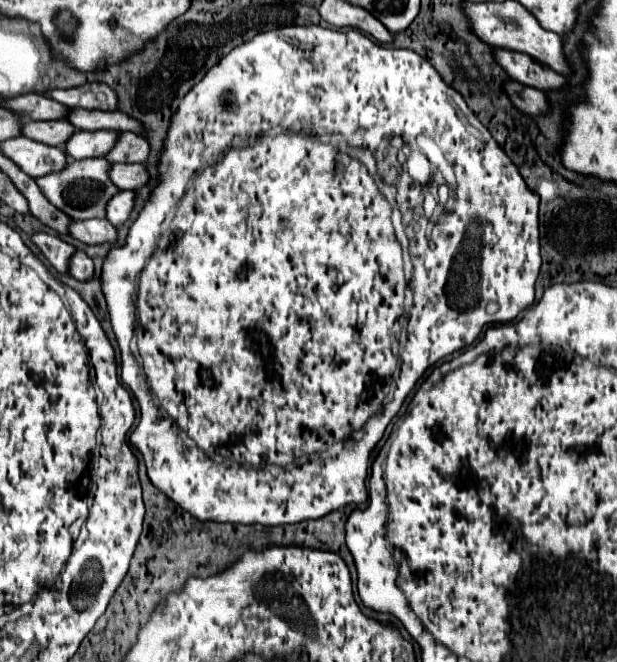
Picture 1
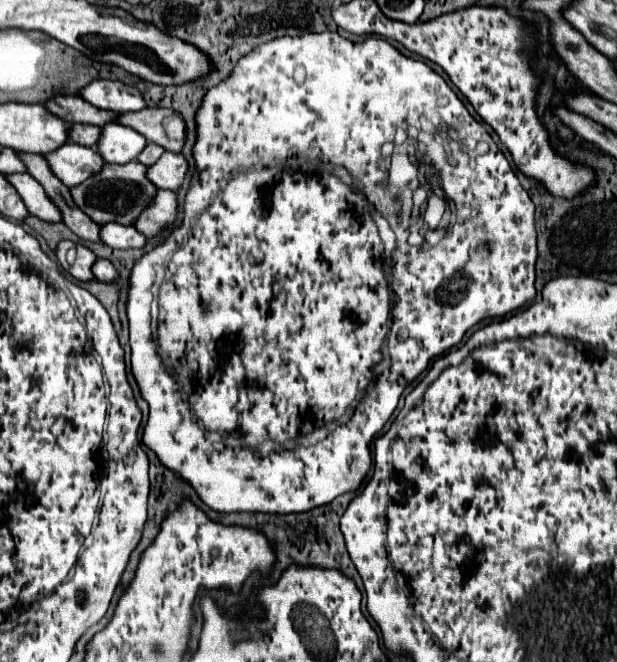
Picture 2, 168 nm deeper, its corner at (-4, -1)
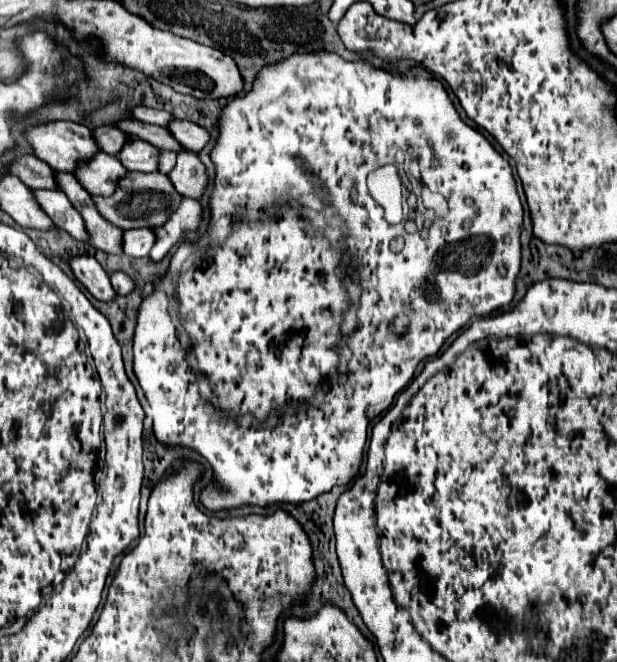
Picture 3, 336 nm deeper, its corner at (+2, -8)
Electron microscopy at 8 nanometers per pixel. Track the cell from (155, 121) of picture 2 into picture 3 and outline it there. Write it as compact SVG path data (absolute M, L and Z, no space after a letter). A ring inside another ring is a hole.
M174 120L174 124L170 124L170 132L188 152L200 152L210 140L210 132L206 128L188 120Z

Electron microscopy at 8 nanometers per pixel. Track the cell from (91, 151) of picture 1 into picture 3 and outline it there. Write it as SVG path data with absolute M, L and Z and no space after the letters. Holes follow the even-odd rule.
M130 140L126 148L118 154L122 164L132 170L132 172L158 172L158 158L160 158L160 148L152 146L146 140Z

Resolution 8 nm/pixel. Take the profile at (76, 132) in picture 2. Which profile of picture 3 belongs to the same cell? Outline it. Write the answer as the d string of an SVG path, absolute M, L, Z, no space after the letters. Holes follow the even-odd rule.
M102 126L98 130L94 130L94 138L98 138L98 144L104 152L110 154L120 154L120 150L124 148L124 144L132 138L128 132L116 128L116 126Z

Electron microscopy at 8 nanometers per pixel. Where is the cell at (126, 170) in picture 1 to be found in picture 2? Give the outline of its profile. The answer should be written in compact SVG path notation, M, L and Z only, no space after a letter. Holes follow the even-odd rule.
M166 151L154 165L146 169L146 177L156 189L176 191L182 185L186 169L188 169L188 163L180 153Z

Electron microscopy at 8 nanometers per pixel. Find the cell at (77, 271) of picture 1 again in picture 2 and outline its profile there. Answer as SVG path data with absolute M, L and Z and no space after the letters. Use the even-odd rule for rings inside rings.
M96 259L96 263L92 265L92 273L94 273L94 277L98 281L106 281L106 283L110 283L110 281L114 281L118 277L114 265L110 261L106 261L106 259Z

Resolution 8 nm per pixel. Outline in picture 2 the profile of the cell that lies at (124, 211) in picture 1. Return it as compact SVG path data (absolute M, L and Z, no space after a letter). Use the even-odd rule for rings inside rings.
M160 189L152 197L148 207L140 213L140 217L134 221L134 227L146 237L154 237L166 223L174 219L174 215L176 215L176 193Z

